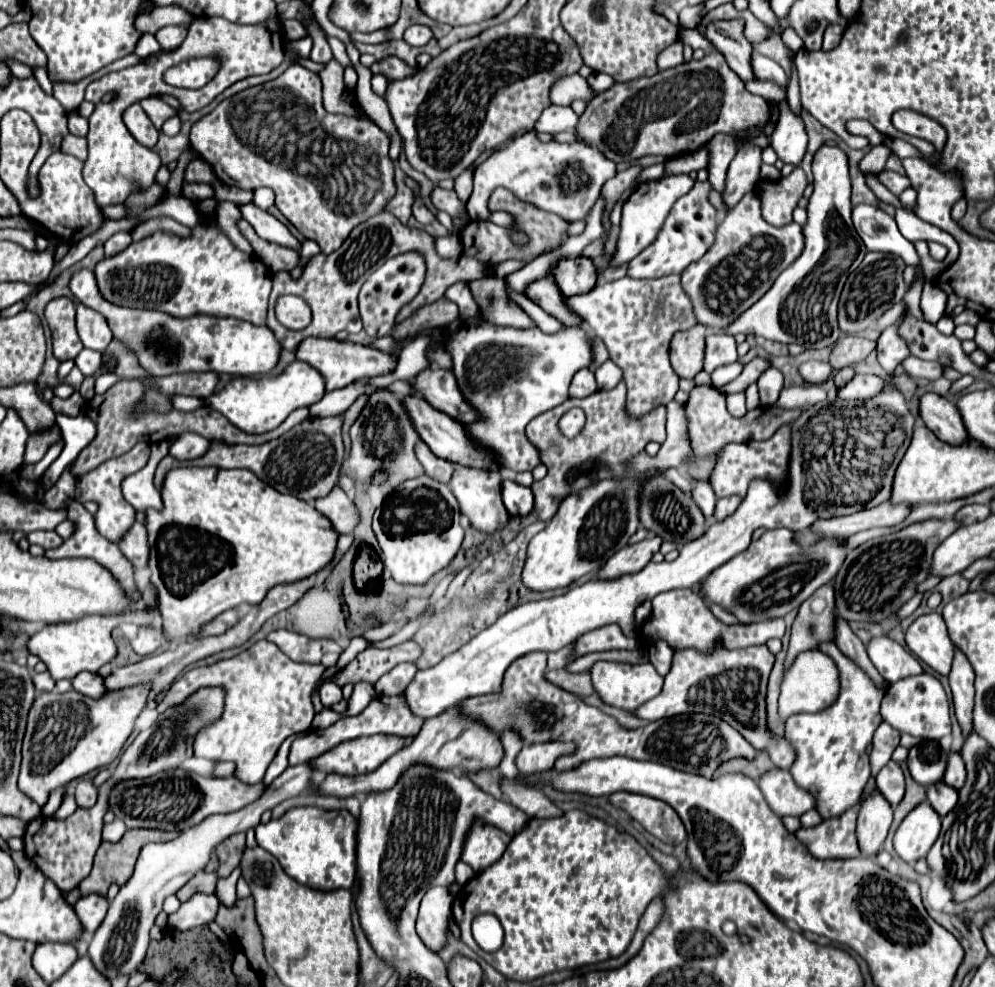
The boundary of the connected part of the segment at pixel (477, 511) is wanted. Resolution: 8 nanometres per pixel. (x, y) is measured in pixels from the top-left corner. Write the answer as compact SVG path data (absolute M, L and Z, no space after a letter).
M455 466L455 474L449 482L449 488L453 490L459 506L461 506L461 514L469 520L469 524L483 532L483 534L495 534L497 530L503 530L509 524L509 512L503 506L503 498L501 498L501 474L497 472L485 472L485 470L475 470L475 468L465 468L465 466Z

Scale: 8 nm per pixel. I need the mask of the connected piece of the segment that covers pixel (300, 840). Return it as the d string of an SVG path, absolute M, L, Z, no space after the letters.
M313 806L293 808L279 820L255 826L255 838L261 848L271 852L285 872L297 882L317 890L351 888L355 882L355 848L357 848L359 818L349 810L321 810Z

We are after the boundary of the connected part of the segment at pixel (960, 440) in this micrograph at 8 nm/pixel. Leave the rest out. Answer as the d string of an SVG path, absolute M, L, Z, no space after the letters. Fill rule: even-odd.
M925 394L921 398L919 410L925 426L931 428L939 440L957 446L973 440L969 438L969 432L965 432L961 414L957 414L957 408L947 398L937 394Z

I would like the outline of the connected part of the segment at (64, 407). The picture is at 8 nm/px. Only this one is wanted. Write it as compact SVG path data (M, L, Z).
M73 392L67 400L53 398L53 410L69 414L69 416L79 416L79 414L85 412L85 400L83 400L83 396L79 392Z

